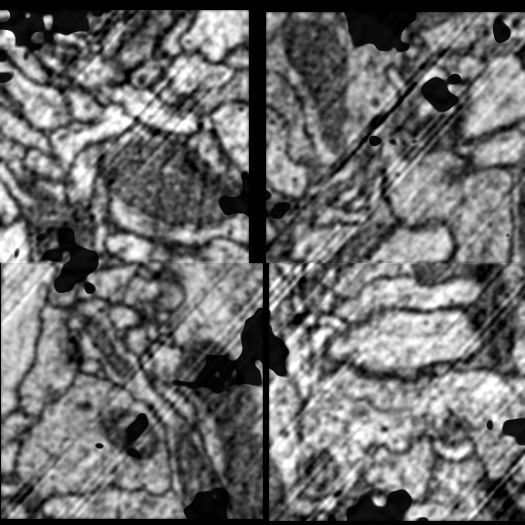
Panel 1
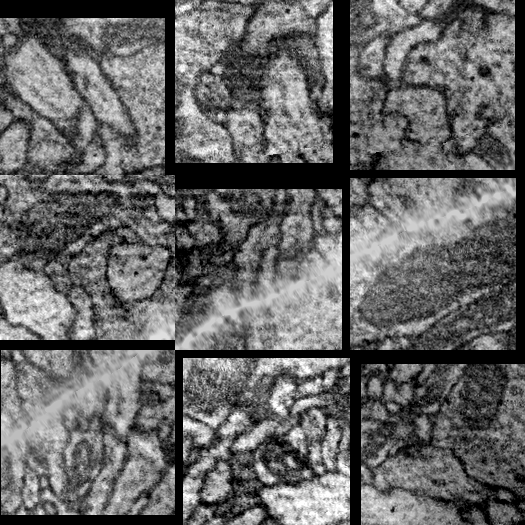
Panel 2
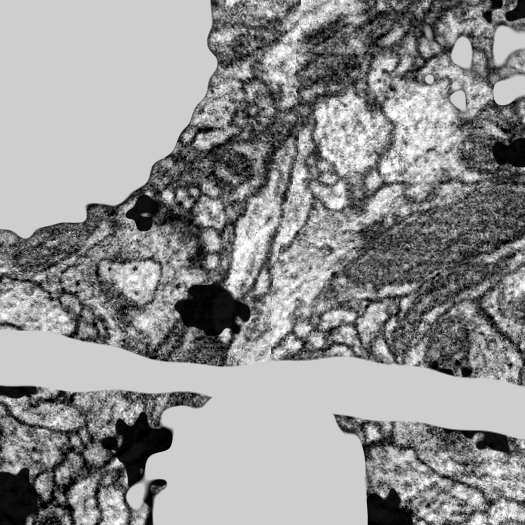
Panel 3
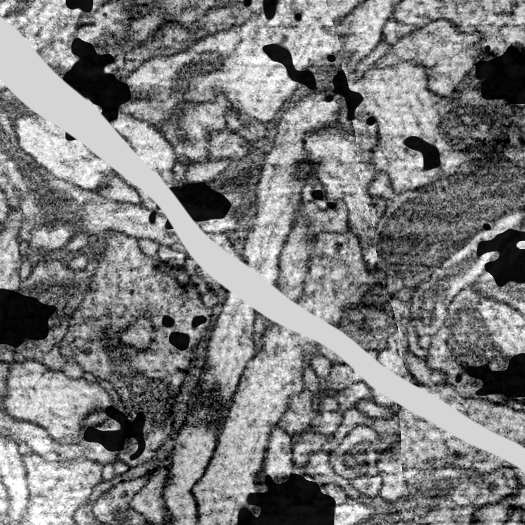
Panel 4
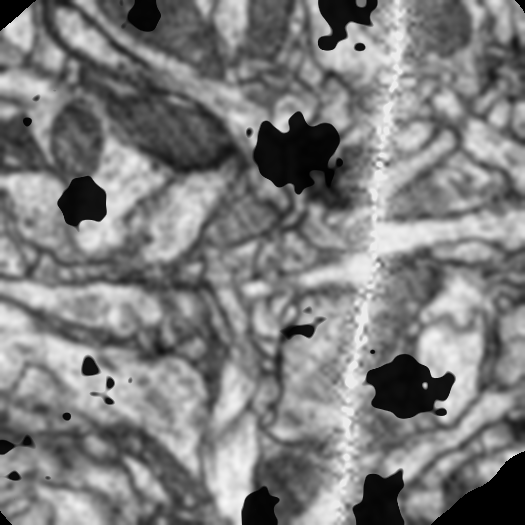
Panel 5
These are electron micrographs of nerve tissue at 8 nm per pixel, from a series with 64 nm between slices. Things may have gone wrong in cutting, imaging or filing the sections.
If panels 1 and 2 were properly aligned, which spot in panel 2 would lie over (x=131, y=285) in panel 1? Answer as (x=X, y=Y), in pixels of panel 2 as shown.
(x=338, y=392)

